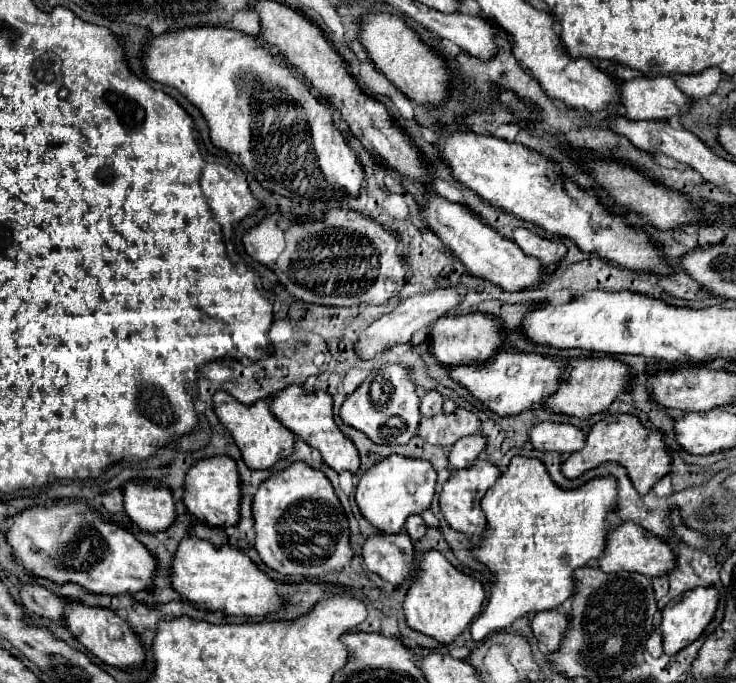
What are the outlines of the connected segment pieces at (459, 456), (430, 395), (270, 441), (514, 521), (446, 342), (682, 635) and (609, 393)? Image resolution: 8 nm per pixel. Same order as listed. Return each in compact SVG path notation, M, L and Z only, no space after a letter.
M473 434L473 436L465 436L461 440L457 440L453 446L451 446L451 452L449 452L449 466L453 470L461 470L461 468L469 468L477 456L485 450L485 436L481 434Z
M431 390L431 392L427 392L427 394L423 396L419 410L421 410L423 416L435 416L435 414L441 412L441 406L443 406L443 396L441 396L439 392Z
M217 390L213 396L213 408L221 424L229 430L233 436L245 464L253 470L265 470L277 464L282 458L288 458L292 452L295 443L294 434L285 428L269 410L265 402L257 402L253 406L245 406L239 400L235 400L229 392Z
M515 456L507 468L481 498L481 510L487 518L487 530L479 544L471 546L473 558L487 566L495 576L489 598L481 614L471 624L471 638L481 642L491 632L511 626L517 618L529 612L553 610L573 594L573 570L585 566L593 558L601 558L605 538L609 532L607 514L613 510L617 496L617 482L613 478L597 478L575 490L563 490L549 478L543 462L537 458Z
M479 312L441 316L425 328L425 334L433 350L433 356L443 366L461 366L461 364L473 364L473 362L487 360L501 346L501 332L497 332L497 324L493 324L489 316L479 314Z
M699 586L693 588L677 598L673 598L665 610L663 610L663 620L659 624L659 630L663 632L663 648L665 654L673 654L679 652L681 648L689 646L691 642L695 642L703 630L707 628L707 624L713 620L715 612L717 612L717 604L719 604L719 592L715 586Z
M573 358L567 366L567 378L561 380L555 394L545 400L545 408L555 414L567 414L577 418L589 418L593 414L605 412L615 400L617 392L631 382L629 368L617 358Z

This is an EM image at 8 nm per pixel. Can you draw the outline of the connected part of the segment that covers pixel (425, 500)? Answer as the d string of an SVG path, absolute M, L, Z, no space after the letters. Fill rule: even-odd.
M389 456L375 466L371 466L357 486L357 506L361 514L379 530L385 534L399 534L403 530L405 520L411 514L421 514L429 508L431 498L435 494L435 480L437 474L431 464L425 464L425 460L413 460L405 456Z

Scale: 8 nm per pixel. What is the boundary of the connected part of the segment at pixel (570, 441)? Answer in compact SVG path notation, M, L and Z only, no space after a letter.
M539 422L529 432L529 442L535 450L541 452L559 452L573 454L585 446L585 436L579 428L571 424Z

